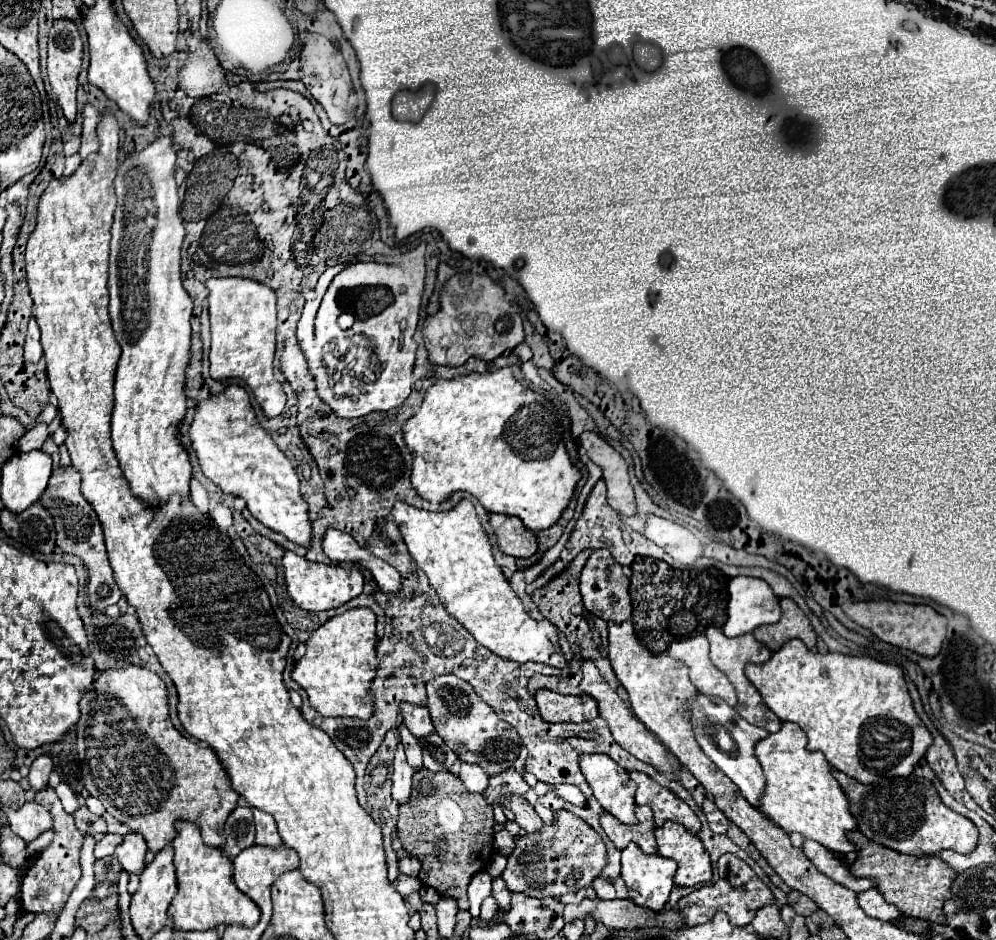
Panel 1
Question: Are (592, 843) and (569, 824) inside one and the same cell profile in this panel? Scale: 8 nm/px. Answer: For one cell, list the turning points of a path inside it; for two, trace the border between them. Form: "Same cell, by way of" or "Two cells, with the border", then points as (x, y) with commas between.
Same cell, by way of (591, 836), (583, 828)

